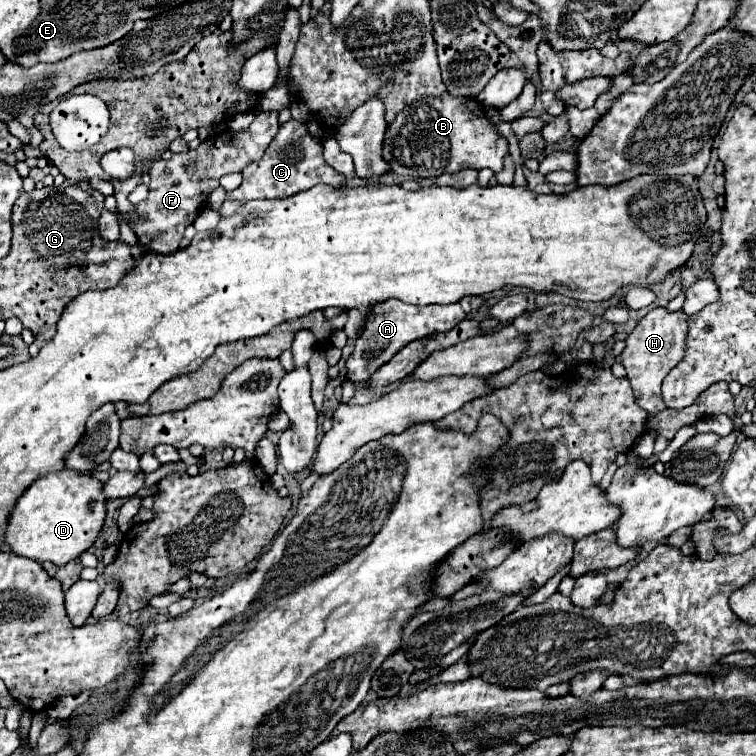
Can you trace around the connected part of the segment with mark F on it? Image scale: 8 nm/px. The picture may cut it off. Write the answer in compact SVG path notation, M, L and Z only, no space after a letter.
M258 113L252 125L246 131L224 131L200 145L198 149L192 149L188 153L174 155L170 161L156 161L150 169L150 185L148 185L148 197L136 205L138 217L134 219L134 233L140 243L146 245L146 249L156 251L156 253L174 253L180 247L180 239L184 237L184 229L194 223L200 207L207 203L208 193L212 189L220 186L220 178L226 173L236 173L242 171L246 165L254 163L256 159L262 157L270 141L274 139L274 133L278 133L278 113Z

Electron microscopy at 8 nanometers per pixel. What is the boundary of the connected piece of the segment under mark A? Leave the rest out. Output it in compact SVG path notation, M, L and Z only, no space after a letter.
M390 299L390 301L378 303L368 313L368 317L366 317L366 325L364 325L362 335L356 339L354 353L346 359L346 369L348 369L346 377L348 377L348 381L352 381L352 383L366 383L380 365L384 365L394 353L398 353L410 341L428 337L432 333L450 331L464 317L466 317L466 313L462 311L460 303L450 303L450 305L424 305L424 307L406 305L404 301L398 301L398 299Z

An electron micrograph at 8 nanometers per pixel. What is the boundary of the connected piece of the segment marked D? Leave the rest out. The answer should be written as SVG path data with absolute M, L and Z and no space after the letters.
M62 469L60 473L36 479L30 489L18 497L8 517L4 541L8 549L20 557L38 563L52 561L54 565L66 565L92 547L102 529L104 517L106 499L102 499L102 483L88 473Z

